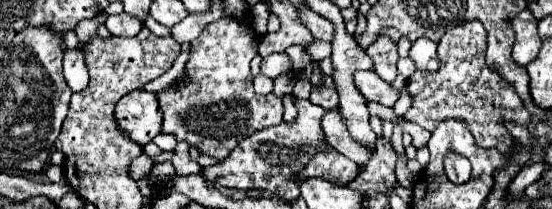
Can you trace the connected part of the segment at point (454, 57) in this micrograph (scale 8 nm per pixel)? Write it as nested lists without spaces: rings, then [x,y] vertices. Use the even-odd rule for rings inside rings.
[[[467,21],[449,29],[437,45],[437,55],[441,59],[441,69],[435,73],[415,71],[407,81],[407,91],[413,95],[413,105],[405,113],[407,121],[433,131],[443,119],[463,117],[479,147],[497,147],[501,153],[509,153],[513,147],[513,137],[505,129],[503,119],[511,119],[519,125],[529,125],[529,113],[523,107],[515,87],[485,63],[487,31],[479,21]]]

